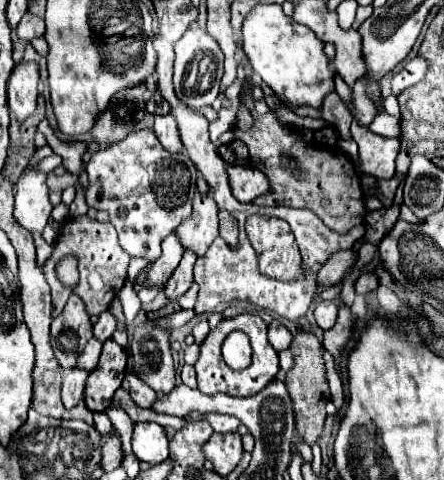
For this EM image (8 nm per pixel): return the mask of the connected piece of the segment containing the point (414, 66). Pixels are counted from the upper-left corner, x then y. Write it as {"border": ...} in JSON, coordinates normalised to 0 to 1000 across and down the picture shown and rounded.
{"border":[[[935,117],[930,125],[921,125],[917,138],[912,138],[903,150],[894,150],[894,154],[885,158],[885,167],[881,167],[885,196],[894,200],[894,196],[908,192],[912,183],[939,175],[939,171],[957,158],[957,150],[962,150],[962,133],[957,133],[957,125],[953,125],[948,117]]]}

